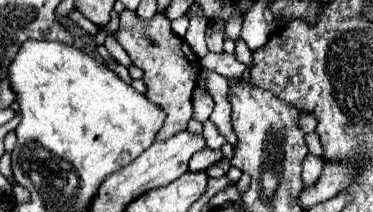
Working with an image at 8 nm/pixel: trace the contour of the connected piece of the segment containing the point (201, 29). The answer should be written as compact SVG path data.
M192 16L189 20L189 27L184 36L184 40L188 42L192 51L202 58L207 54L207 45L205 42L205 30L207 28L208 21L197 16Z

